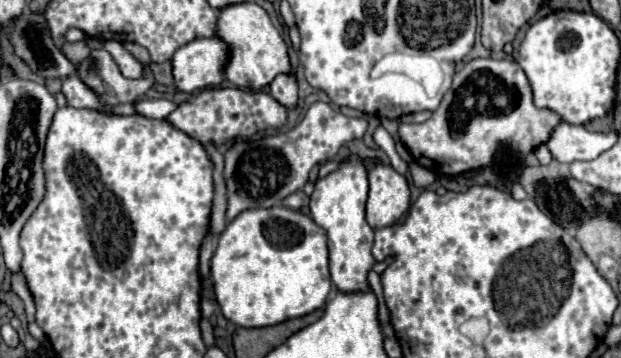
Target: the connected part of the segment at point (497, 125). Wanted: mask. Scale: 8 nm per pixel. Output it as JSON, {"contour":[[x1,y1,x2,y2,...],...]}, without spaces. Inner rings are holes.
{"contour":[[474,58,454,76,452,88,446,92,440,108,426,122,400,124,400,138,420,166,456,176,492,164,500,146,522,154,534,150,548,140,558,122,556,112,534,106,528,78,516,62],[468,102,474,102,474,110,478,112,466,120]]}

